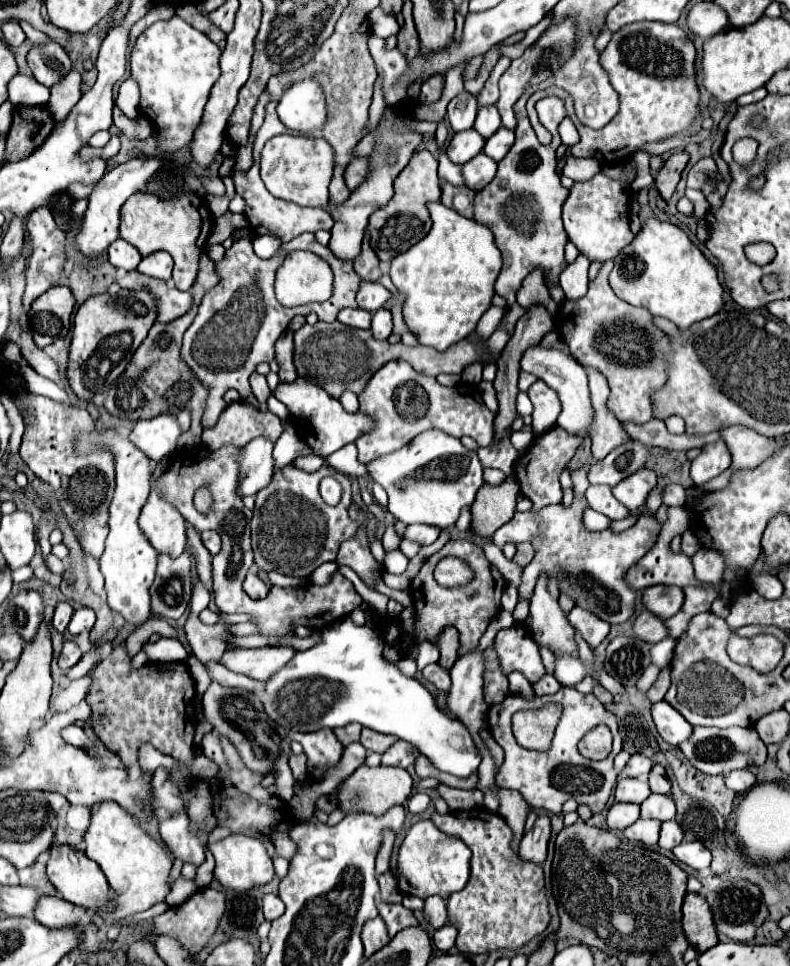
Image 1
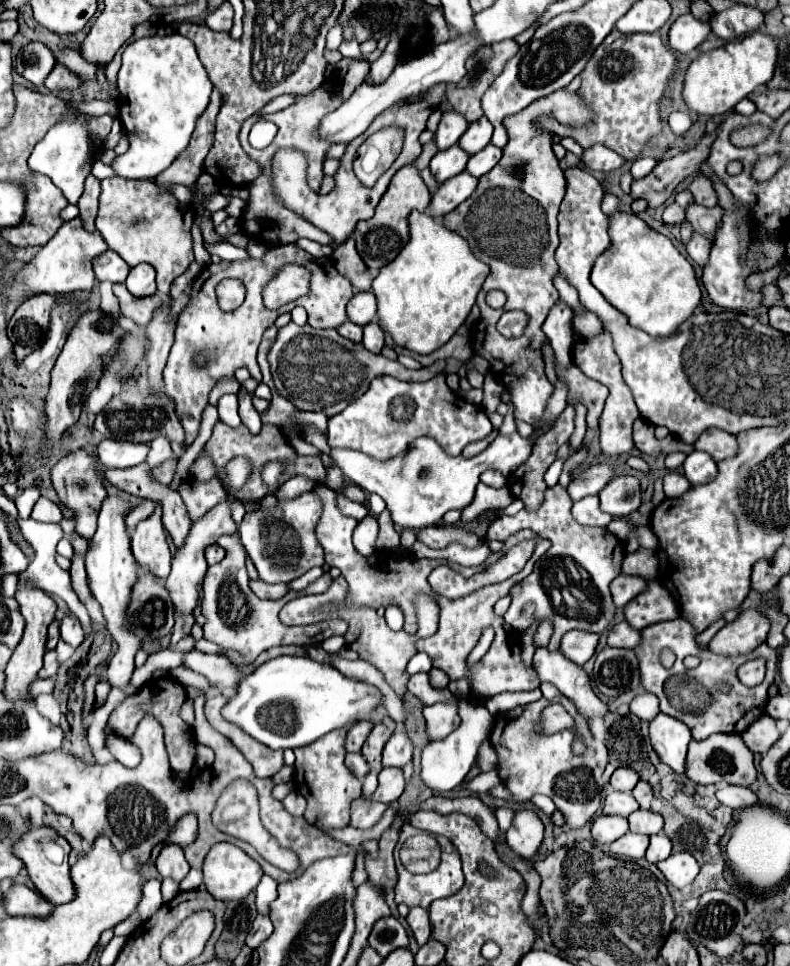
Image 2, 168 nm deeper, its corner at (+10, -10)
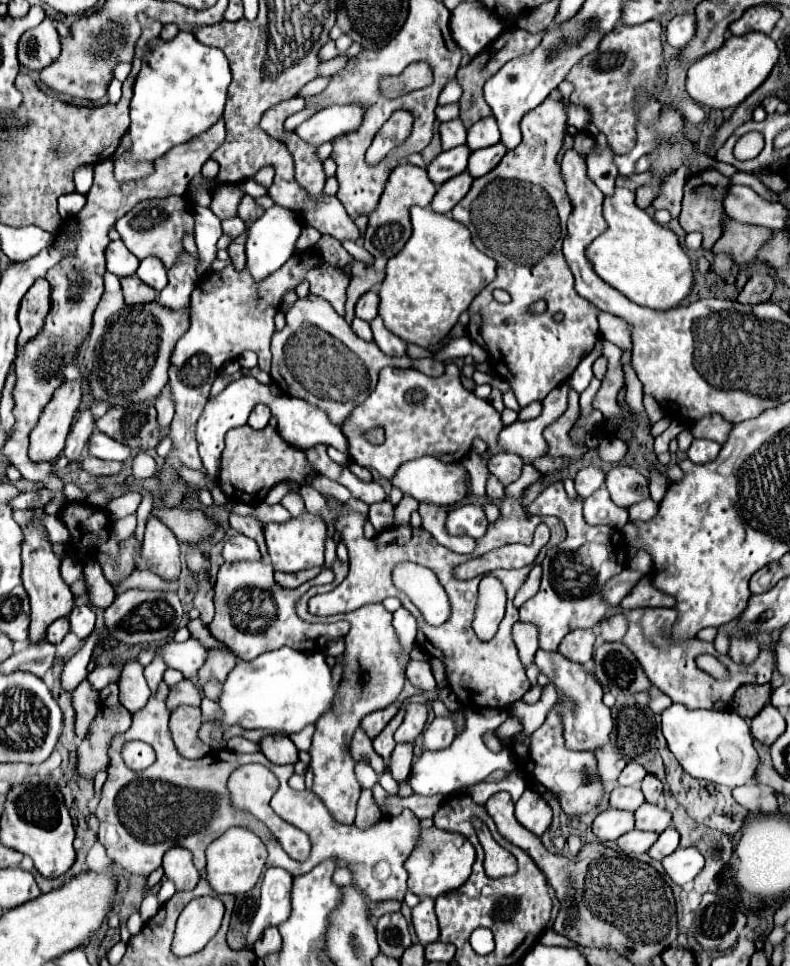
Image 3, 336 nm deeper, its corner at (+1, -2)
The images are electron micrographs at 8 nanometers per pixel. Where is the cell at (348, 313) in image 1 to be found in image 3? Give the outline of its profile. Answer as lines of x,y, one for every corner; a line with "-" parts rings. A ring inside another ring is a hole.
353,319
353,323
351,323
351,329
353,329
353,333
359,337
359,339
363,339
363,341
373,341
373,333
371,333
371,327
369,327
369,323
365,323
365,321
361,321
361,319

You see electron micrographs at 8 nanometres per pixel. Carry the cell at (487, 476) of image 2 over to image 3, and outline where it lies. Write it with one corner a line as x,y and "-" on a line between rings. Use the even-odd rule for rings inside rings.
501,453
501,455
493,455
489,459
489,471
503,483
503,485
509,485
513,483
515,479
519,479
521,475
521,467
523,467
523,461
513,455
513,453

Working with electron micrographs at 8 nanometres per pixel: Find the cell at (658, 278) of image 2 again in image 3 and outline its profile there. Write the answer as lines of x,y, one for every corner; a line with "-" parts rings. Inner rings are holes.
615,187
615,193
605,197
603,217
607,231
595,237
587,247
587,259
593,271
637,305
657,311
679,305
679,301
691,293
693,265
679,245
677,235
639,209
635,205
635,192
623,187

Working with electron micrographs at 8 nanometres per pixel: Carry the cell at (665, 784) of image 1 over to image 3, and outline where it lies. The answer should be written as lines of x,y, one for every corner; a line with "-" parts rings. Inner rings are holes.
647,775
647,777
643,779
641,791
643,791
647,803
657,803
657,799
659,799
659,795
661,795
661,791
663,791
663,785
661,785
661,781
659,781
657,777

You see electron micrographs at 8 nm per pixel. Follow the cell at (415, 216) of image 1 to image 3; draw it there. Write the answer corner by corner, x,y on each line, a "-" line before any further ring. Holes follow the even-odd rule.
399,163
395,171
391,171
387,187
381,195
379,207
369,215
369,225
365,231
365,249
377,259
387,261
397,255
407,239
411,237
411,221
409,221
409,207
411,205
429,205
437,187
427,177
427,171
409,163

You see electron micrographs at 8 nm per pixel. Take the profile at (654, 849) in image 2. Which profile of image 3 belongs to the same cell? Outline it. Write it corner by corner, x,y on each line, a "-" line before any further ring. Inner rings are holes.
669,827
669,829
665,829
665,831
659,835
659,839
655,841
655,845
653,845
651,851
647,851
647,853
649,853
651,859
661,861
663,857
671,855
677,847
679,847
679,833
677,833
673,827

